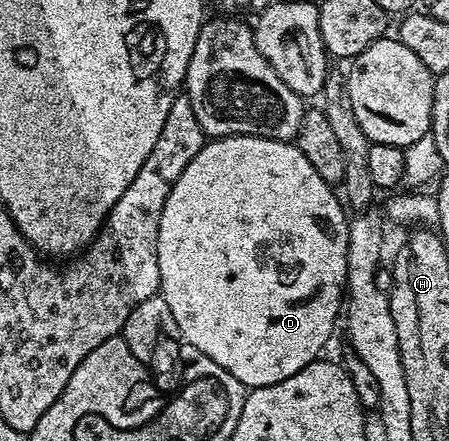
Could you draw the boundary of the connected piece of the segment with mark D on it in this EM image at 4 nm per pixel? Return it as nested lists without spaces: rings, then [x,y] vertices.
[[[220,136],[211,139],[200,150],[200,154],[196,154],[196,158],[184,166],[184,174],[176,178],[176,186],[172,186],[168,202],[164,202],[164,214],[160,214],[160,234],[156,242],[160,262],[160,295],[164,302],[168,302],[168,310],[172,310],[177,335],[182,335],[181,339],[200,350],[200,354],[208,354],[216,366],[224,366],[224,370],[228,370],[228,374],[232,374],[232,378],[239,380],[247,389],[272,386],[304,370],[304,366],[323,355],[322,347],[329,342],[334,323],[337,320],[339,323],[346,291],[350,220],[339,193],[337,196],[334,192],[337,191],[331,184],[316,174],[312,162],[304,158],[297,143],[259,136]]]

